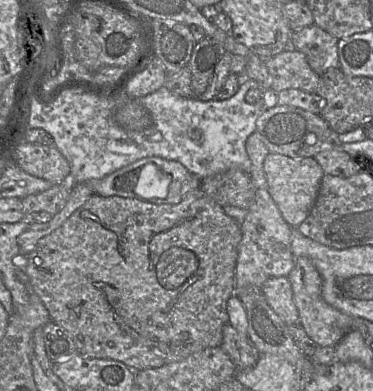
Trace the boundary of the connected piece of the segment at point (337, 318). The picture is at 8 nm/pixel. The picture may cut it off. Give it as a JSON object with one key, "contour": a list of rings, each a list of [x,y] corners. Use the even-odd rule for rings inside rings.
{"contour":[[[295,258],[294,268],[288,278],[292,285],[293,299],[299,314],[299,324],[319,346],[336,346],[353,329],[354,317],[332,307],[323,299],[322,277],[309,258]]]}

